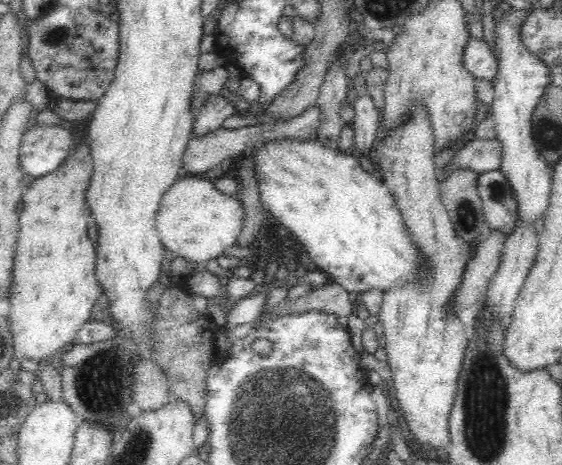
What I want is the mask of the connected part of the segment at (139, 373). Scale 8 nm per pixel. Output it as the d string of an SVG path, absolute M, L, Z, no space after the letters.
M141 357L133 367L132 400L143 411L164 407L171 394L167 375L147 357Z

